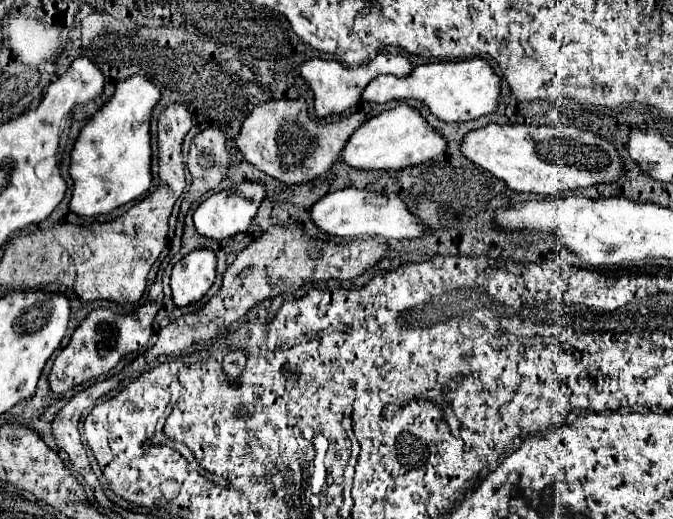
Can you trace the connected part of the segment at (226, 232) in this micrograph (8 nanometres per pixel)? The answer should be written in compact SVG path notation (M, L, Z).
M244 182L238 186L232 186L230 190L212 194L208 200L204 200L196 212L194 212L194 228L200 236L210 240L228 240L240 232L246 232L250 222L256 216L256 210L264 198L264 186L258 182Z

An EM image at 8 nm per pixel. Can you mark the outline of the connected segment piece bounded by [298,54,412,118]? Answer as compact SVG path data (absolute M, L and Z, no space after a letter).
M378 54L374 60L368 64L350 68L342 66L338 60L324 60L324 58L312 58L308 62L302 62L298 66L300 76L304 82L310 86L314 92L314 114L318 118L326 118L330 114L340 114L348 108L354 108L360 100L360 90L380 74L394 74L394 76L408 76L412 72L412 62L404 56L394 56L394 54Z

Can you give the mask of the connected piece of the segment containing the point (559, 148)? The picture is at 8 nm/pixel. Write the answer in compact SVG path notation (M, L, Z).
M488 124L484 128L468 132L460 142L460 152L476 166L488 170L502 180L510 190L532 194L556 194L566 190L588 188L600 182L614 182L622 174L622 162L618 152L604 138L580 130L580 128L554 128L554 126L500 126Z

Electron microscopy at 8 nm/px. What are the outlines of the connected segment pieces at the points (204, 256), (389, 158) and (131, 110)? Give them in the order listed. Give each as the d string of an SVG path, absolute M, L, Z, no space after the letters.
M194 250L172 268L172 298L176 306L188 306L210 290L216 280L216 256L212 250Z
M400 104L366 120L350 136L350 140L340 152L340 158L344 164L356 170L402 170L408 166L422 164L428 158L436 158L436 154L444 154L444 138L432 132L428 122L416 108Z
M130 76L116 82L114 88L112 98L82 126L70 152L70 210L76 216L92 218L108 214L126 202L140 198L152 184L152 148L146 128L150 128L150 114L160 98L160 92L144 76Z

